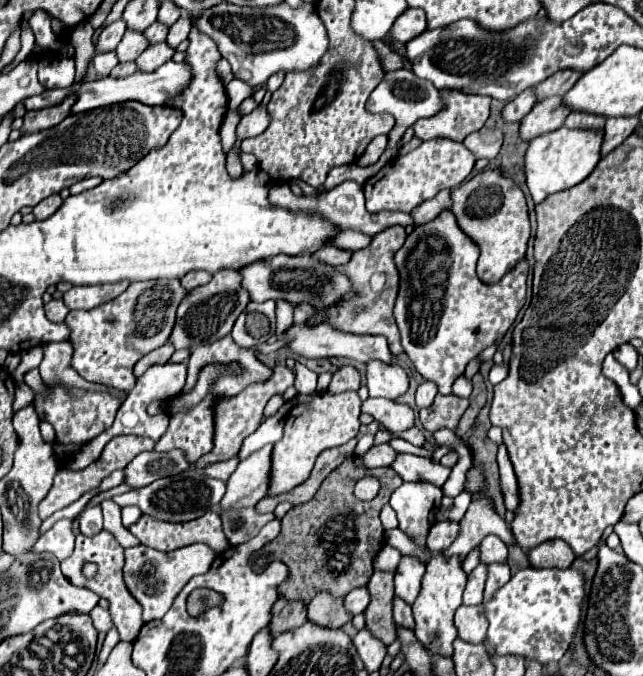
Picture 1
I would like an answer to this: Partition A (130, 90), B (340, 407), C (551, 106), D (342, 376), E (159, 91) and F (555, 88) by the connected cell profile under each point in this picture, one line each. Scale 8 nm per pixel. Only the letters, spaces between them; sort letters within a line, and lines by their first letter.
A E
B
C
D
F

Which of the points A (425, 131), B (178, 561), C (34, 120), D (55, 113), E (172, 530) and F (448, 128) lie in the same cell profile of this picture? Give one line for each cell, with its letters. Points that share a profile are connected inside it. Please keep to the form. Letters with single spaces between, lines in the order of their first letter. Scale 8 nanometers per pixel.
A F
B
C D
E

